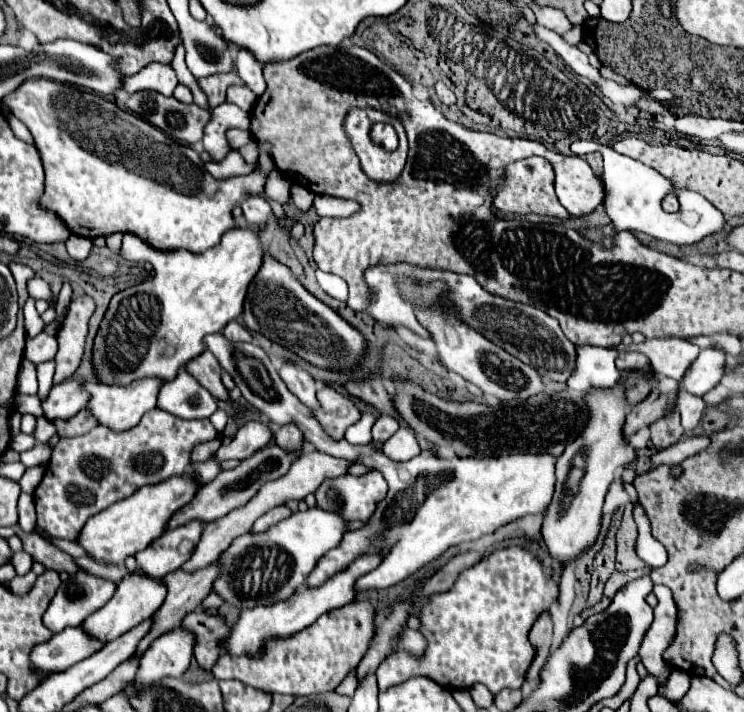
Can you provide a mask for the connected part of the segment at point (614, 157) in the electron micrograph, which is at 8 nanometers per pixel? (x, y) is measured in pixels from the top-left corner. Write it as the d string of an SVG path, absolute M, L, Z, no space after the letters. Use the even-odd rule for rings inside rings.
M601 146L601 154L603 154L603 160L605 160L605 170L603 170L605 212L607 212L607 216L611 218L613 226L615 226L615 234L619 234L621 230L633 230L633 232L645 232L651 238L657 238L657 240L663 240L663 242L671 242L671 244L697 244L699 240L703 240L711 232L723 232L725 216L709 200L705 200L701 194L687 192L687 190L675 190L671 186L671 182L667 178L663 178L659 172L655 172L653 168L649 168L649 166L629 158L629 156L623 156L623 154L615 152L611 146ZM673 190L677 192L681 208L675 214L667 214L661 208L661 200L663 200L663 196L667 192L673 192Z

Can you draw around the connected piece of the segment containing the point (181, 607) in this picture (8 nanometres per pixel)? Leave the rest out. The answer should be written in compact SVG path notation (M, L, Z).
M213 564L213 566L207 566L207 570L201 570L199 574L187 574L187 572L179 572L179 570L167 574L167 576L163 578L163 584L165 584L165 588L167 588L167 598L165 598L165 602L161 604L161 608L151 616L151 618L153 618L151 630L149 630L149 632L143 636L143 640L137 644L137 650L133 652L131 658L139 658L139 656L151 646L151 642L153 642L155 638L159 638L161 634L167 634L167 632L175 630L175 628L181 624L181 620L183 620L189 612L197 610L199 604L201 604L201 600L211 592L211 578L215 578L215 564Z

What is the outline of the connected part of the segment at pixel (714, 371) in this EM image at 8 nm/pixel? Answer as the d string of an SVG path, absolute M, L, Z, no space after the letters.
M701 350L699 358L689 366L683 380L679 382L677 396L681 392L689 392L693 396L703 396L709 392L723 376L723 368L727 364L727 356L721 350Z

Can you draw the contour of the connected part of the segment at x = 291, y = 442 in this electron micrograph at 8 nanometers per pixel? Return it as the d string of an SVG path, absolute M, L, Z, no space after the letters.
M293 424L281 426L281 430L275 434L275 440L277 440L279 448L283 448L283 450L289 450L289 452L297 452L299 450L299 454L303 450L303 434Z

